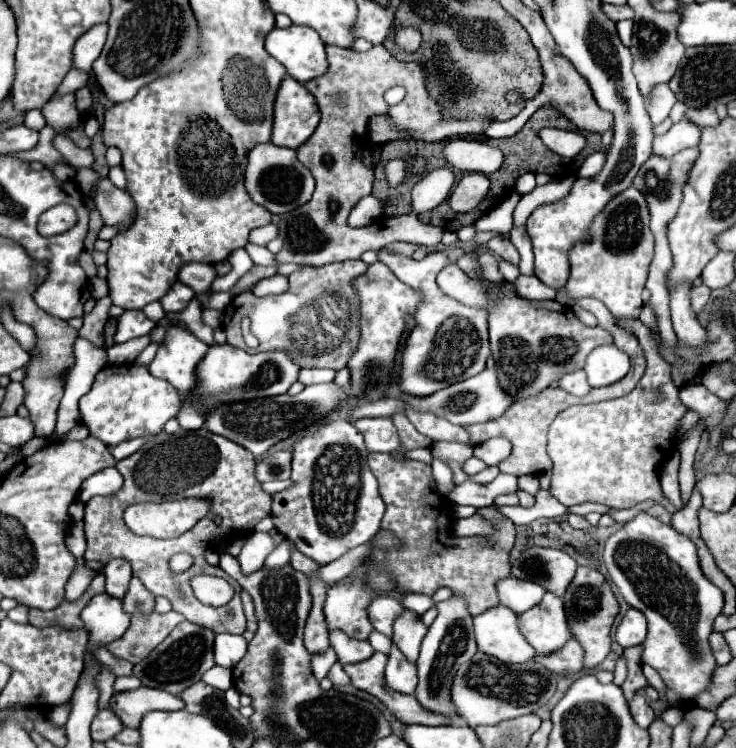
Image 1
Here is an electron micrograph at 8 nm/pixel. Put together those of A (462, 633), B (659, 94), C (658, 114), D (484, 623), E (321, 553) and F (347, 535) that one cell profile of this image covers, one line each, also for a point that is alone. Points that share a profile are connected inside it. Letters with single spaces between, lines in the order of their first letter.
A
B C
D
E F

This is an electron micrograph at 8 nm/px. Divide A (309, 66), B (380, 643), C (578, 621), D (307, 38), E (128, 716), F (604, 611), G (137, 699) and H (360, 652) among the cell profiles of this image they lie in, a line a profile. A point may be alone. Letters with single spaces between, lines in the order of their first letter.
A D
B
C F
E G
H

